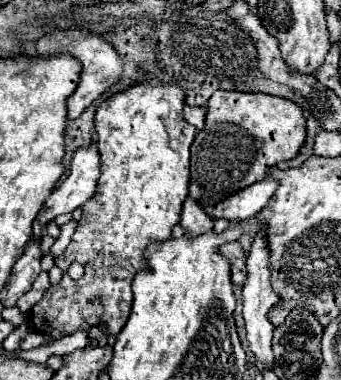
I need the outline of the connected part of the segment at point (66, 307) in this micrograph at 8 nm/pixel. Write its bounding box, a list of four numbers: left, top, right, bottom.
[30,70,196,338]

